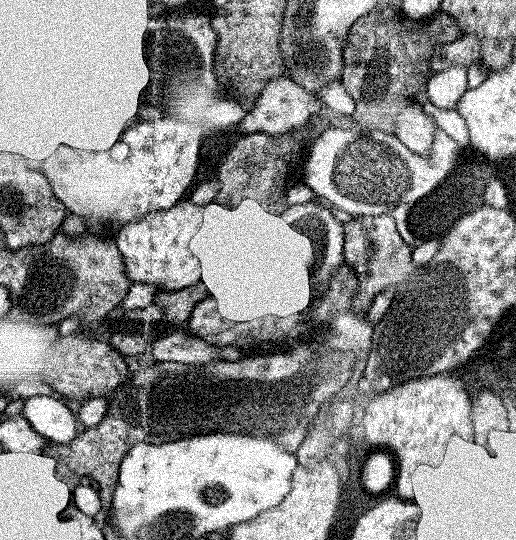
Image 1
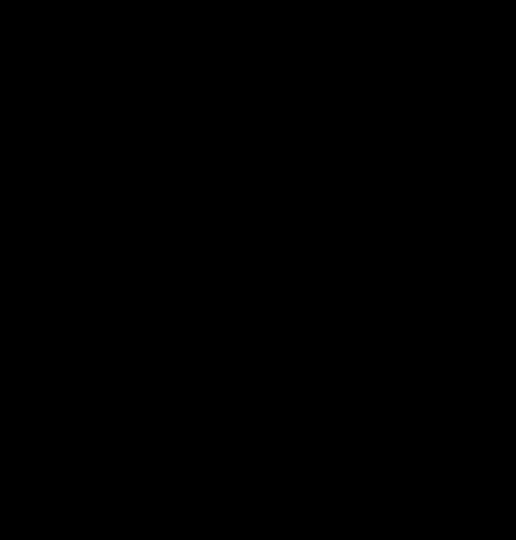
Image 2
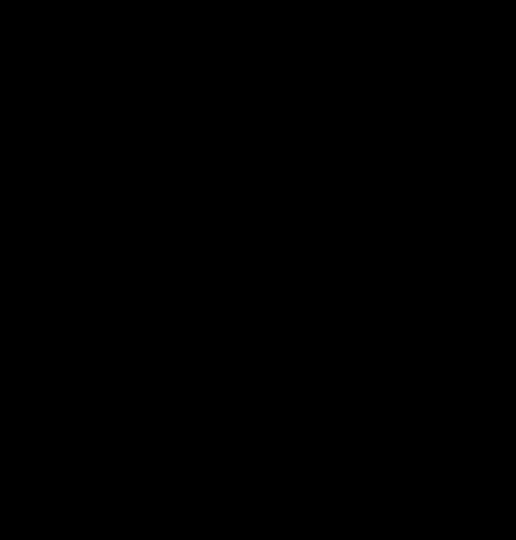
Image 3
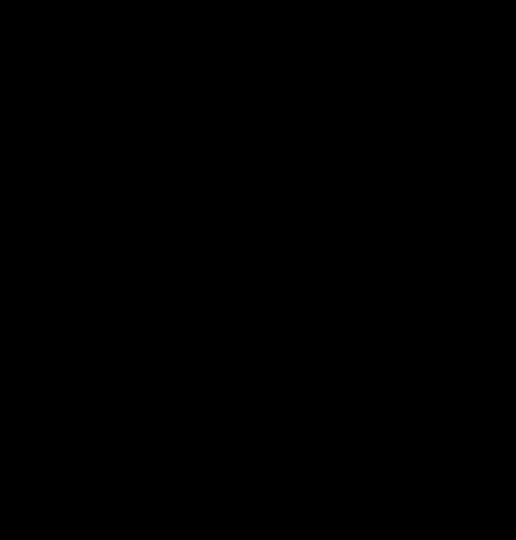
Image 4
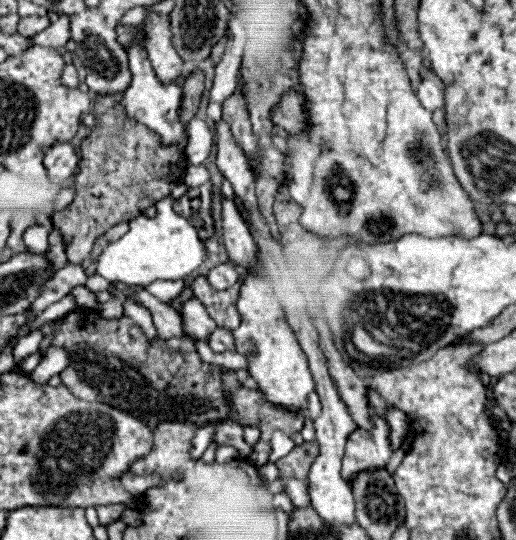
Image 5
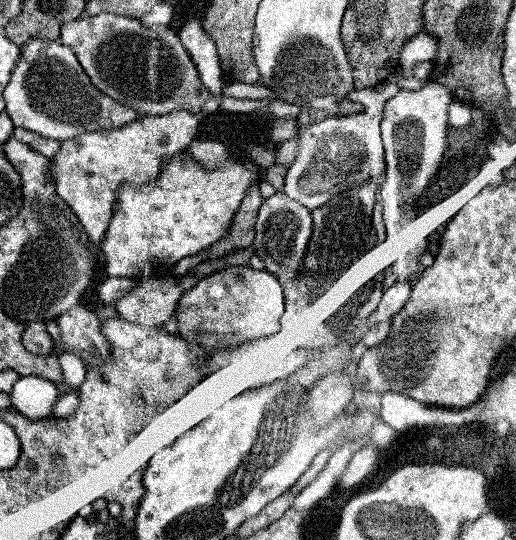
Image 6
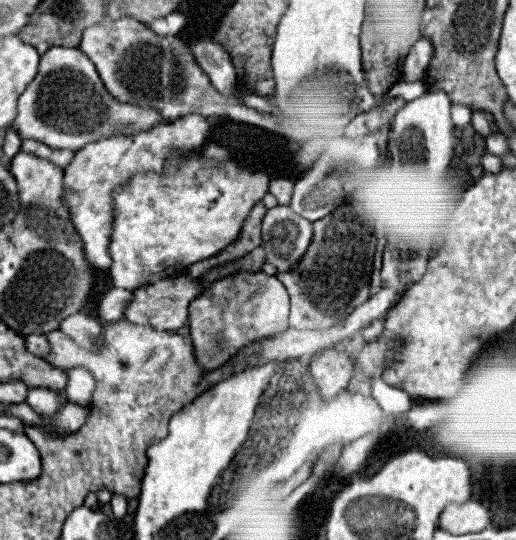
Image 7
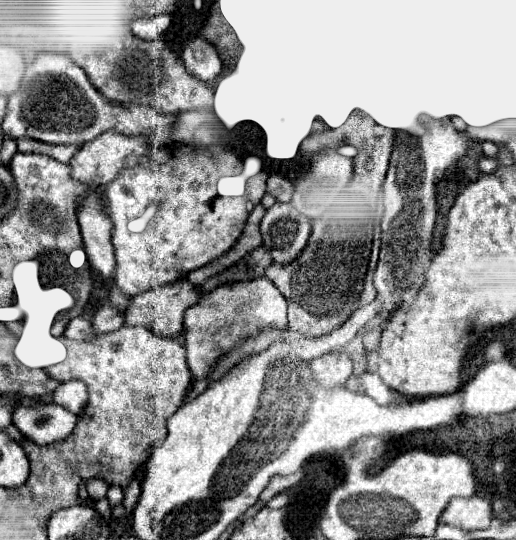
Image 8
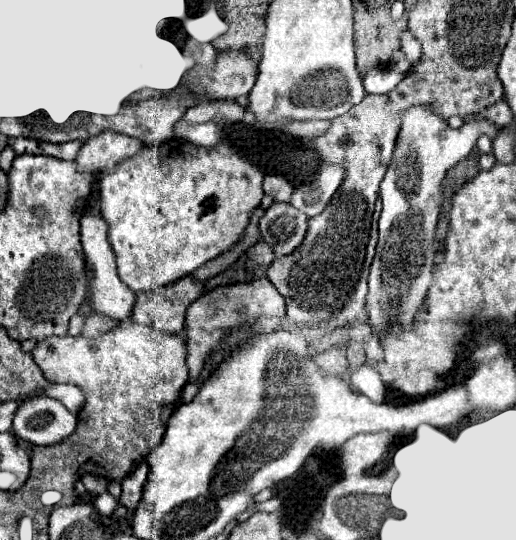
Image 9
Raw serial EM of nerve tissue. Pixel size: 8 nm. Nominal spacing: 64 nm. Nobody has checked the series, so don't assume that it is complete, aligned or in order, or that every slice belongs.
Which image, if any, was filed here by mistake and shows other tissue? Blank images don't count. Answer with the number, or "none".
5

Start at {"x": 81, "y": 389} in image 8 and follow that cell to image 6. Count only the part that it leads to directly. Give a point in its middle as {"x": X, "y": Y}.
{"x": 74, "y": 372}

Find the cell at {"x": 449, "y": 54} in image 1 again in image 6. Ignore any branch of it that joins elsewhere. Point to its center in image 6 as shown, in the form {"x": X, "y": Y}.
{"x": 423, "y": 48}

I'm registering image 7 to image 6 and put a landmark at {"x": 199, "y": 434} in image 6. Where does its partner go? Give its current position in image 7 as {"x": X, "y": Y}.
{"x": 193, "y": 429}

